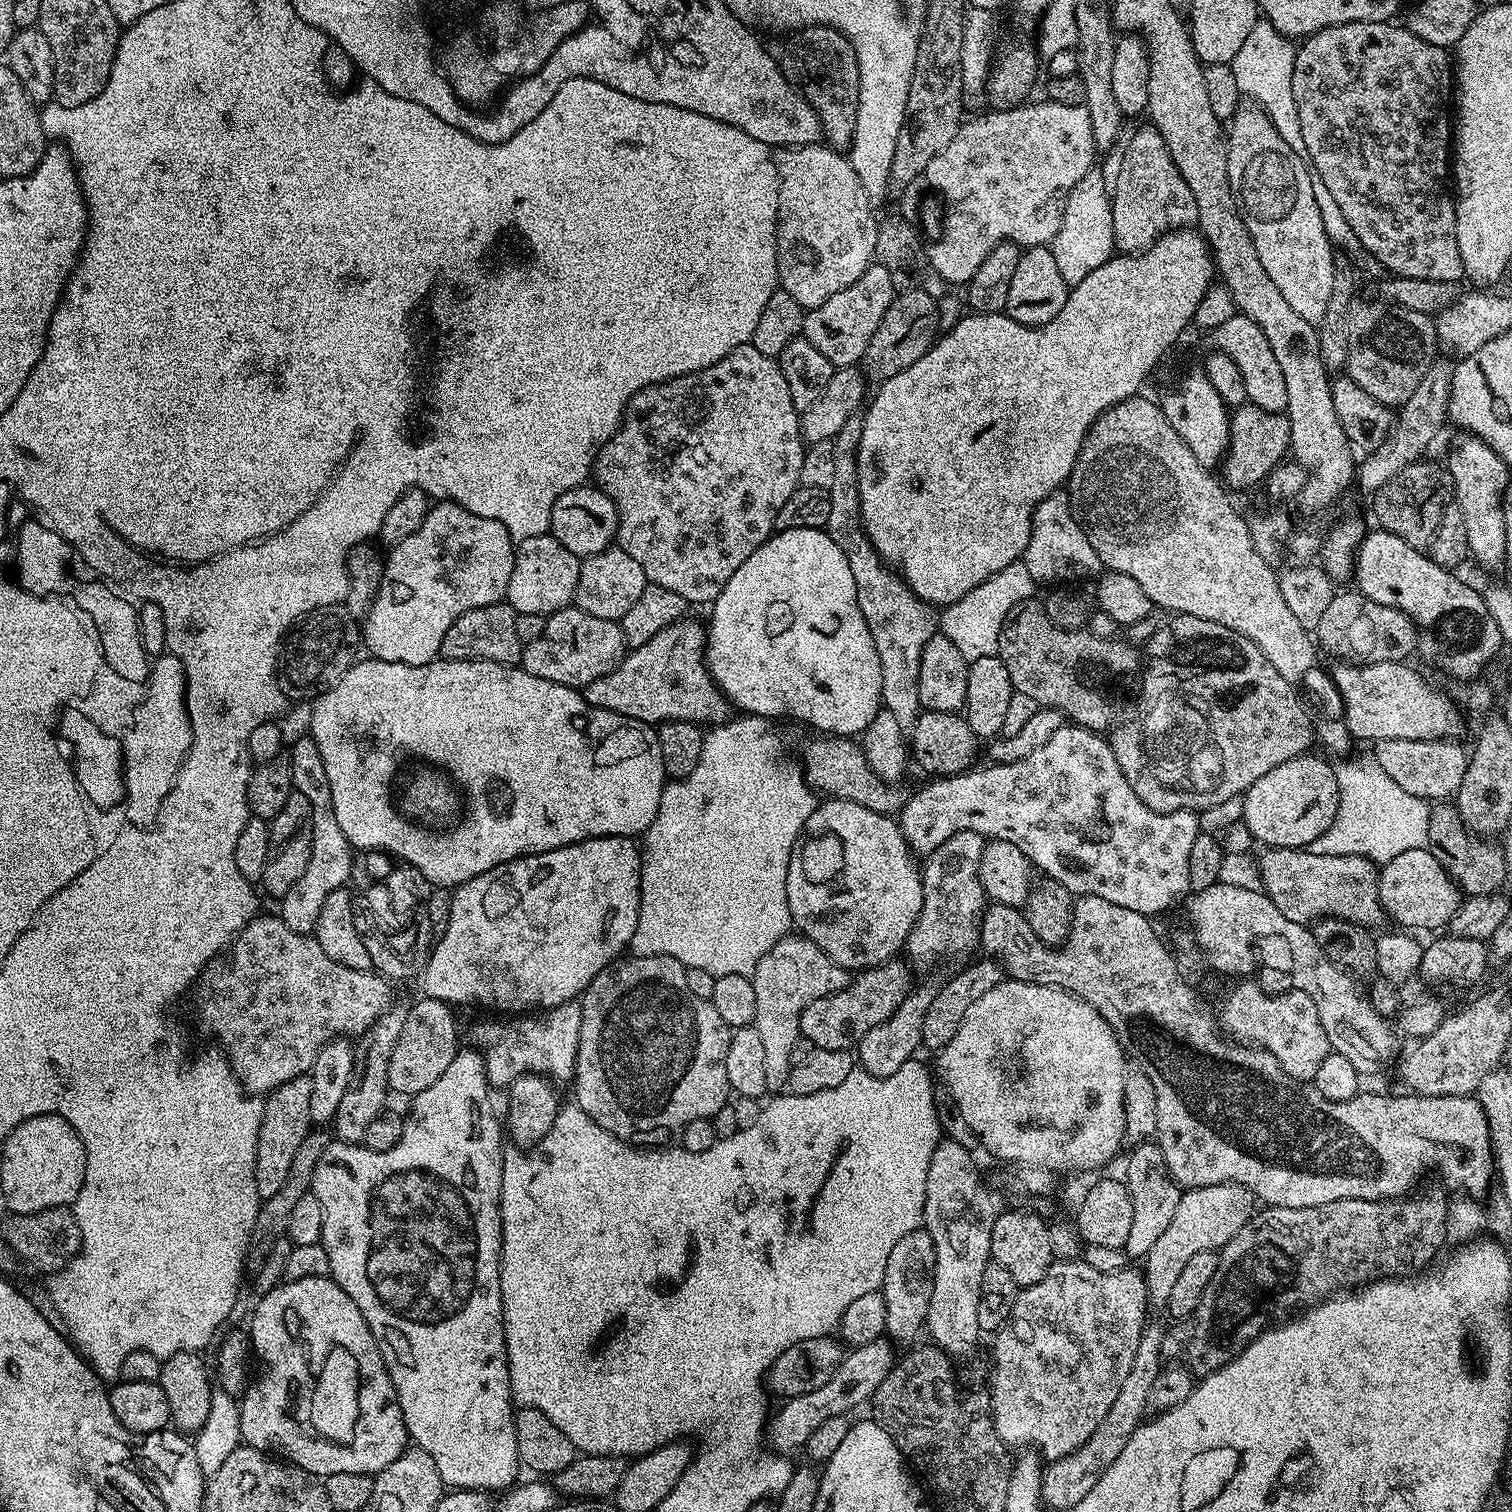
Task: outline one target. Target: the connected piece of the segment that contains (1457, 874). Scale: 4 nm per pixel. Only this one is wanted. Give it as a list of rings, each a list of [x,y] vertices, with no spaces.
[[[1440,802],[1432,808],[1426,847],[1434,854],[1434,858],[1438,858],[1438,862],[1442,862],[1442,866],[1465,897],[1499,893],[1503,889],[1500,887],[1503,886],[1504,879],[1510,876],[1503,847],[1499,843],[1492,843],[1496,842],[1469,832],[1460,811],[1451,803]]]

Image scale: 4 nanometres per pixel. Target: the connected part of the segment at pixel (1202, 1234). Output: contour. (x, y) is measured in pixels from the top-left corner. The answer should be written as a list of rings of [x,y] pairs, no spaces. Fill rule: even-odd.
[[[1215,1184],[1187,1189],[1174,1209],[1174,1219],[1170,1221],[1170,1226],[1166,1226],[1158,1242],[1150,1246],[1148,1255],[1142,1260],[1149,1305],[1153,1309],[1167,1309],[1170,1289],[1185,1268],[1186,1262],[1190,1262],[1194,1254],[1202,1254],[1202,1250],[1216,1252],[1223,1248],[1252,1219],[1257,1204],[1256,1195],[1244,1184]]]

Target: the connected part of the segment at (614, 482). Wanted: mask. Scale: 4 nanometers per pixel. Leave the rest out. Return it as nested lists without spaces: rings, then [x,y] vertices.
[[[752,343],[738,346],[726,358],[714,362],[714,366],[691,372],[685,376],[676,376],[649,388],[641,389],[632,396],[624,410],[624,418],[620,426],[607,442],[596,449],[594,457],[594,484],[600,488],[614,502],[620,515],[615,543],[646,574],[649,584],[657,584],[666,590],[674,590],[674,594],[681,596],[689,605],[711,605],[712,601],[722,594],[726,582],[758,546],[762,546],[773,535],[776,528],[776,515],[782,506],[786,506],[786,498],[794,494],[794,490],[801,487],[802,458],[806,441],[800,434],[800,413],[796,411],[794,402],[790,398],[790,386],[786,386],[786,374],[782,374],[779,363],[773,357],[762,354]]]

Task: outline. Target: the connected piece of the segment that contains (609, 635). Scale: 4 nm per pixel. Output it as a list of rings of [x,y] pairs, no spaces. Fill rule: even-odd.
[[[569,606],[547,617],[542,634],[538,634],[538,638],[534,638],[534,642],[525,644],[522,667],[524,671],[534,674],[538,678],[546,678],[546,682],[558,682],[562,686],[570,686],[580,690],[585,684],[610,674],[623,662],[625,655],[624,635],[617,621],[594,618],[594,614],[586,614],[586,610]]]

